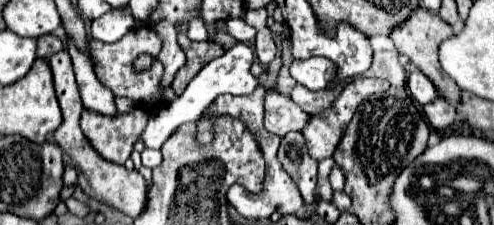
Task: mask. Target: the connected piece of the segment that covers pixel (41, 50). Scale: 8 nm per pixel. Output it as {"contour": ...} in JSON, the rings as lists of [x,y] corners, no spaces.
{"contour":[[[43,35],[37,39],[37,57],[47,59],[49,55],[57,53],[59,49],[63,49],[63,43],[55,35]]]}

